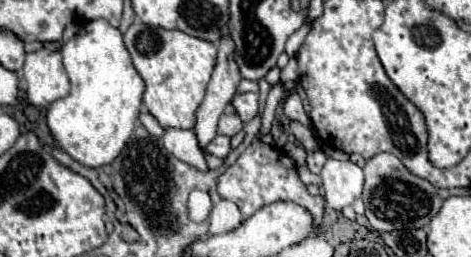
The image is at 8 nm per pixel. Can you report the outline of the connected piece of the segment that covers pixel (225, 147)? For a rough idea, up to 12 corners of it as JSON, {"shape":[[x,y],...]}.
{"shape":[[216,135],[206,147],[216,157],[226,157],[230,147],[230,137]]}

